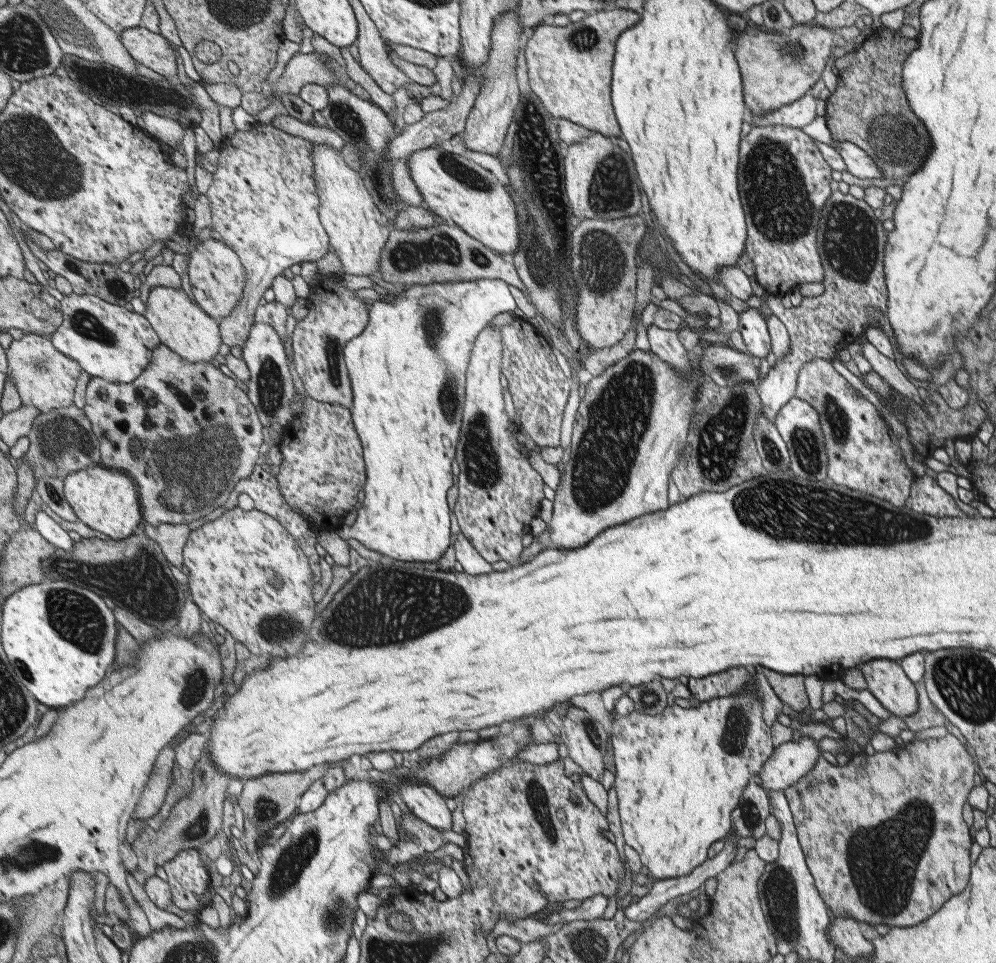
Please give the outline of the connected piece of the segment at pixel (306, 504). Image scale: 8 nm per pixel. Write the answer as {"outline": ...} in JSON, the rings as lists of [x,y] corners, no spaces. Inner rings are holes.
{"outline":[[[311,395],[307,396],[305,409],[292,425],[285,429],[280,448],[285,457],[281,465],[282,471],[277,477],[282,494],[296,512],[306,518],[312,516],[316,520],[318,512],[344,516],[359,507],[362,502],[362,489],[365,489],[368,481],[368,471],[365,469],[364,445],[354,426],[353,409],[341,404],[320,402]]]}

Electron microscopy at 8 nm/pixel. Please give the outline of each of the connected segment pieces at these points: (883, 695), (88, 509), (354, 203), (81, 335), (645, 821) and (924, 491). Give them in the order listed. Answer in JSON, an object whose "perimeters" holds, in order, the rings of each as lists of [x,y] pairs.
{"perimeters":[[[[882,658],[858,667],[867,682],[867,689],[891,714],[904,718],[918,710],[915,683],[907,677],[898,662]]],[[[93,465],[69,475],[65,480],[65,492],[81,521],[116,540],[134,536],[145,522],[141,492],[136,480],[125,471]]],[[[328,144],[318,145],[313,157],[317,167],[317,187],[321,195],[321,217],[331,236],[333,251],[342,260],[344,273],[356,276],[378,275],[384,244],[390,234],[388,217],[380,212],[368,192],[360,173],[344,158],[344,154]]],[[[74,293],[62,300],[64,324],[52,335],[53,343],[77,360],[93,377],[110,382],[132,383],[152,364],[155,350],[163,343],[153,322],[138,312],[108,302],[94,294]]],[[[756,685],[753,689],[740,694],[701,702],[697,708],[682,708],[674,703],[674,705],[668,705],[662,714],[646,716],[646,714],[634,710],[627,717],[617,713],[614,715],[612,732],[610,733],[616,766],[616,778],[613,786],[617,790],[622,830],[625,843],[638,852],[642,864],[646,865],[651,876],[662,880],[688,876],[697,866],[708,861],[708,848],[714,842],[725,839],[732,832],[732,811],[738,806],[746,785],[752,780],[757,781],[762,766],[772,756],[775,749],[772,745],[770,726],[762,719],[762,704],[760,702],[761,693]]],[[[924,475],[923,478],[918,477],[918,481],[914,482],[913,493],[910,494],[910,499],[905,506],[914,512],[932,517],[964,516],[956,500],[942,490],[934,478],[928,475]]]]}

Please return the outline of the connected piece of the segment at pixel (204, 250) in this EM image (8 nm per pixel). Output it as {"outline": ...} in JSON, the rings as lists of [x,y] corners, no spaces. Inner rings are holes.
{"outline":[[[211,238],[193,247],[190,261],[189,280],[196,302],[214,318],[230,316],[241,304],[249,281],[249,274],[241,255],[226,241]]]}

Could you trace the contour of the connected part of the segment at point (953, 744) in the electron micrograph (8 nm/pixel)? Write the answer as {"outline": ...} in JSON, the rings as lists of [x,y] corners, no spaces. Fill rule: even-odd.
{"outline":[[[948,733],[943,738],[916,739],[906,743],[904,748],[899,746],[888,752],[870,755],[862,751],[852,755],[846,766],[833,766],[821,756],[813,770],[796,785],[784,790],[804,859],[833,918],[852,917],[870,925],[885,924],[889,927],[916,926],[938,912],[955,892],[964,892],[973,866],[970,860],[972,836],[962,813],[967,803],[966,796],[974,786],[972,780],[976,768],[975,758],[968,754],[957,737]]]}

